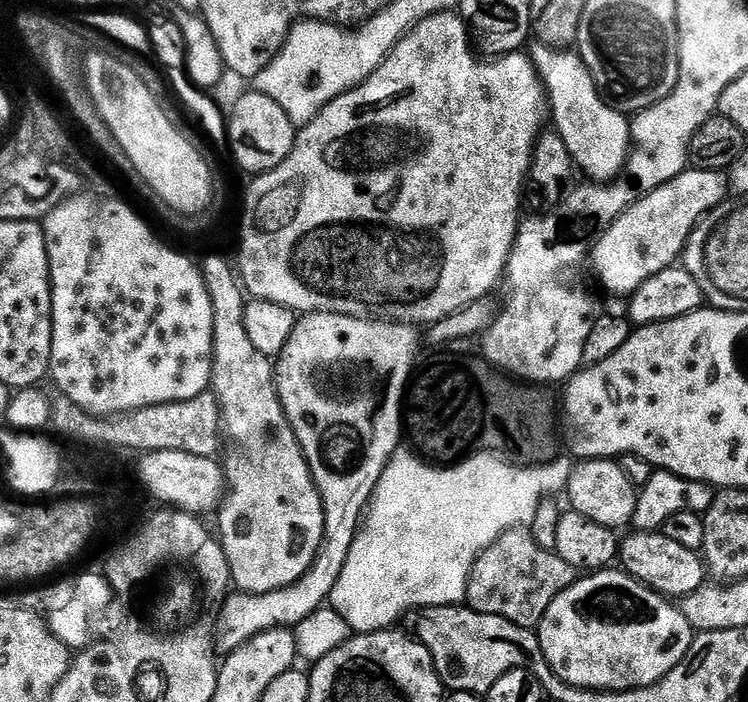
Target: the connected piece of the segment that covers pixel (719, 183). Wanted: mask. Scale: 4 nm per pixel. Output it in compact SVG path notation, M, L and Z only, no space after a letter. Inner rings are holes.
M692 166L682 174L670 178L670 182L643 193L610 227L599 233L600 241L592 248L592 264L596 267L596 276L600 279L601 286L616 296L628 298L638 290L638 286L642 286L642 282L673 267L679 261L676 259L685 255L688 239L696 223L719 204L725 203L724 195L727 192L730 192L730 180L723 171Z

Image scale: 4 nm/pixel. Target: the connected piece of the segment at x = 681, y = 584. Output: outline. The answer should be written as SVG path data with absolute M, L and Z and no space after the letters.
M663 530L659 532L629 531L629 536L619 541L618 564L623 571L641 582L659 596L683 601L684 597L694 594L694 590L705 583L706 569L701 553L695 548L687 548L666 538Z

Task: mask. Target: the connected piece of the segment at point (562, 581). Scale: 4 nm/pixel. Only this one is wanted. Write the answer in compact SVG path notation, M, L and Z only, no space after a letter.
M527 527L512 528L502 533L479 558L468 579L467 607L506 618L523 628L539 629L550 602L557 600L575 580L574 566L562 562L555 551L538 546Z

